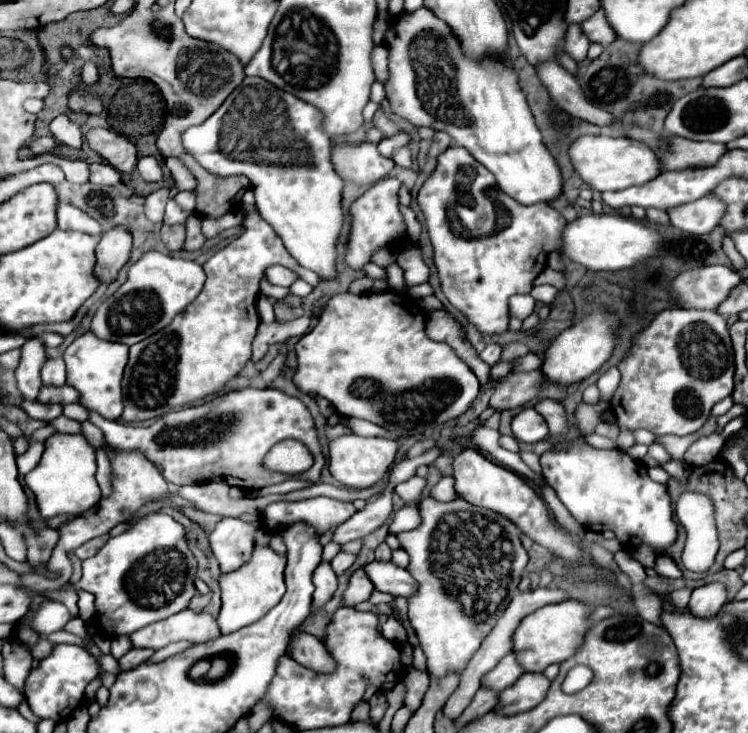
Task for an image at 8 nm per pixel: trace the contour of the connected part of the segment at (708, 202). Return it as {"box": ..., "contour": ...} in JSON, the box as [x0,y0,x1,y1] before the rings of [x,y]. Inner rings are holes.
{"box":[669,197,723,235],"contour":[[[701,197],[693,203],[669,211],[673,227],[693,235],[711,233],[717,227],[721,215],[723,215],[723,203],[713,197]]]}

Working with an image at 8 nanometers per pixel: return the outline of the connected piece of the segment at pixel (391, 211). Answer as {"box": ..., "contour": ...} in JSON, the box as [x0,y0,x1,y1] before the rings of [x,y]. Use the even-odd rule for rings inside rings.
{"box":[345,177,405,269],"contour":[[[387,177],[383,181],[377,181],[375,185],[371,185],[351,207],[351,231],[349,231],[349,241],[347,241],[347,251],[345,251],[345,261],[347,265],[351,265],[353,269],[361,269],[365,263],[369,263],[369,257],[375,249],[391,245],[395,235],[405,231],[403,225],[403,217],[399,213],[399,199],[397,199],[397,191],[401,187],[399,179]]]}

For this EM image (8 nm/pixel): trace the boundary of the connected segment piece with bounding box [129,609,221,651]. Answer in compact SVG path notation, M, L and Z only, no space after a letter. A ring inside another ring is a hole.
M183 609L181 613L167 617L163 621L151 623L129 635L133 647L163 649L169 643L189 641L189 643L207 643L221 635L217 619L205 611Z

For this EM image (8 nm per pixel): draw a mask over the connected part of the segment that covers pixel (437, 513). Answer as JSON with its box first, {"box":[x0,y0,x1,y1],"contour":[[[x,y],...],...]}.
{"box":[397,497,529,677],"contour":[[[425,497],[421,500],[421,519],[423,521],[417,529],[399,533],[397,539],[401,549],[409,553],[407,571],[419,583],[415,595],[407,599],[409,621],[419,637],[423,653],[427,655],[429,675],[441,677],[447,671],[463,669],[487,633],[495,627],[497,619],[511,603],[511,597],[519,593],[521,573],[529,561],[529,555],[521,545],[521,533],[513,521],[507,521],[507,517],[499,517],[499,513],[480,509],[462,499],[441,502]]]}

